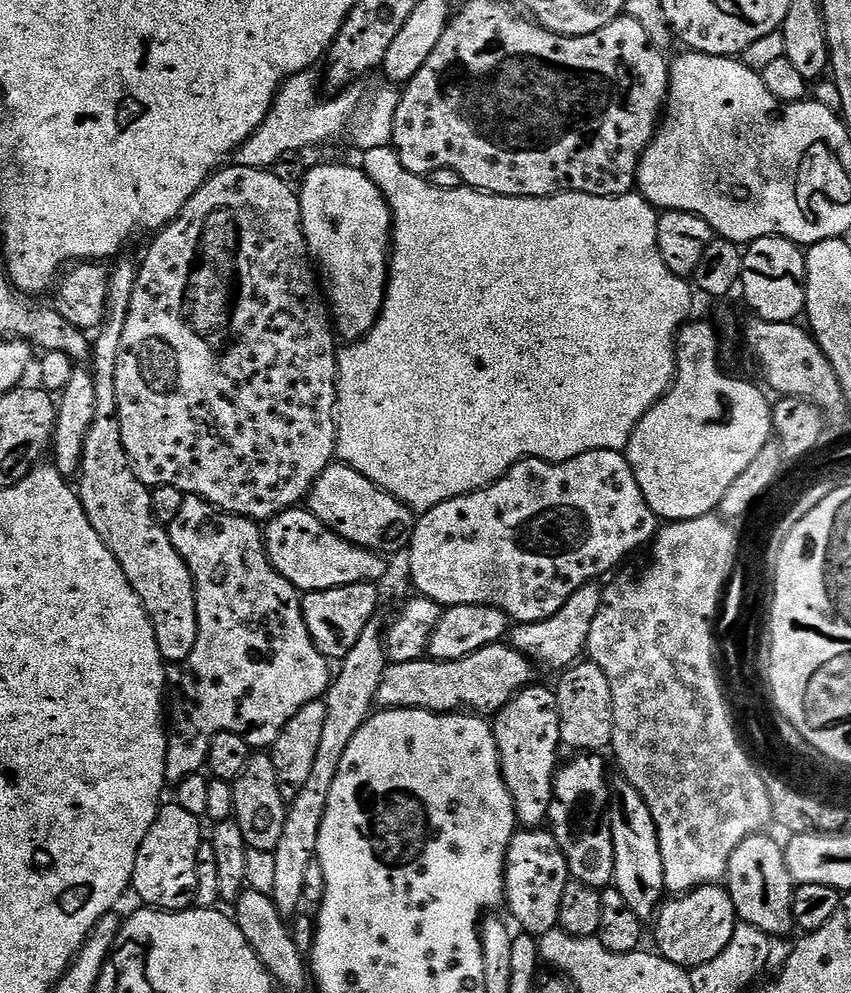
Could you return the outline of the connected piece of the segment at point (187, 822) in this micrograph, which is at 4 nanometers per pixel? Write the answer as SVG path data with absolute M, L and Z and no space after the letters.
M175 802L165 803L161 807L154 818L154 826L150 826L146 838L142 838L138 862L134 862L130 888L133 893L136 891L141 905L162 912L183 912L193 907L196 898L196 863L202 843L200 824L201 817L182 810L182 806Z

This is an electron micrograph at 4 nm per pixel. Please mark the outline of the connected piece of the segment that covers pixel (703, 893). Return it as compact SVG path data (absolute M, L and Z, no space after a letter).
M704 884L693 892L673 895L660 905L654 917L656 924L655 951L679 968L691 970L712 962L722 954L734 935L738 923L736 907L727 887L720 884Z

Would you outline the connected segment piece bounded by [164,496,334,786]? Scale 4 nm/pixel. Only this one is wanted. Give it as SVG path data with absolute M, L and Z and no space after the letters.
M185 496L182 507L178 509L178 514L174 517L174 522L166 525L170 542L174 542L174 550L182 554L186 566L192 575L192 581L196 584L196 613L198 614L198 642L194 642L194 650L190 658L186 658L182 663L169 667L166 672L166 688L170 693L170 723L168 730L168 749L166 750L166 774L165 781L169 785L175 786L183 782L187 776L195 776L208 763L208 751L210 742L220 732L233 732L239 736L244 736L248 745L253 750L271 749L274 742L278 742L278 734L310 702L321 699L327 693L328 685L334 679L334 672L330 669L330 662L314 646L314 642L308 633L308 627L304 621L304 611L300 608L302 599L301 593L296 588L274 570L274 566L268 560L268 552L264 549L264 534L261 525L254 520L247 520L245 516L236 516L233 512L224 512L221 508L213 506L209 500L203 500L201 496Z

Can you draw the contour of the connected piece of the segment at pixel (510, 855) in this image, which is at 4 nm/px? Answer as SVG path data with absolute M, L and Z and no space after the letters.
M547 827L525 828L512 837L504 863L504 899L525 933L539 938L559 925L562 894L569 879L566 854Z

